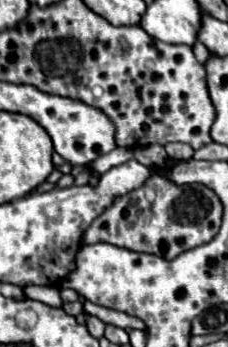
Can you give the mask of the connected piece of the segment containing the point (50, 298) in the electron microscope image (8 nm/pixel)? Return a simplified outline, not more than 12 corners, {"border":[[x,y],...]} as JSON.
{"border":[[26,287],[30,299],[62,307],[56,287]]}

